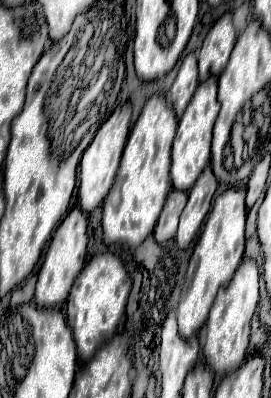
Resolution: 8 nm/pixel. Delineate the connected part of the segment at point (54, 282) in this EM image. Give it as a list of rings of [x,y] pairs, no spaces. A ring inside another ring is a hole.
[[[74,207],[68,213],[68,217],[60,223],[60,227],[56,229],[56,233],[50,241],[50,247],[46,251],[44,263],[40,267],[40,273],[38,273],[36,297],[34,297],[38,307],[42,307],[42,309],[60,307],[66,301],[74,279],[78,277],[78,273],[82,271],[82,267],[86,263],[86,245],[88,245],[86,227],[88,227],[88,215],[80,207]]]

